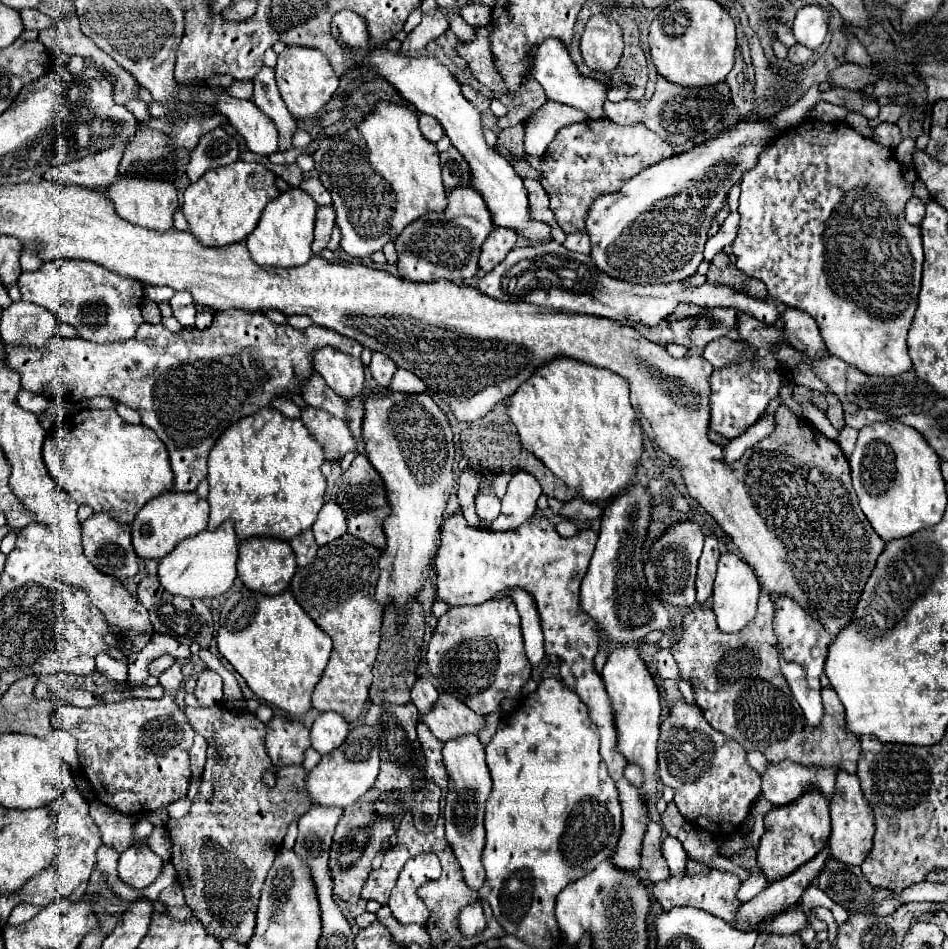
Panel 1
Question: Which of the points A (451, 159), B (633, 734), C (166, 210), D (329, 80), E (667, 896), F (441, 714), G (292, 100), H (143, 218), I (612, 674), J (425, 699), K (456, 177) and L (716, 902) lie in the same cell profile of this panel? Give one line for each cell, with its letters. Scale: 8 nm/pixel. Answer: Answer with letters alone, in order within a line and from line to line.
A K
B I
C H
D G
E L
F
J

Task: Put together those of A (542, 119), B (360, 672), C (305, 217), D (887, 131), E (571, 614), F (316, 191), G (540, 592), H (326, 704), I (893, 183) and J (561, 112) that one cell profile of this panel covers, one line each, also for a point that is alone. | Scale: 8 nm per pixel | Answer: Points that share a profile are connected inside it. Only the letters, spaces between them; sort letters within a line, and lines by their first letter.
A J
B H
C
D
E G
F
I

